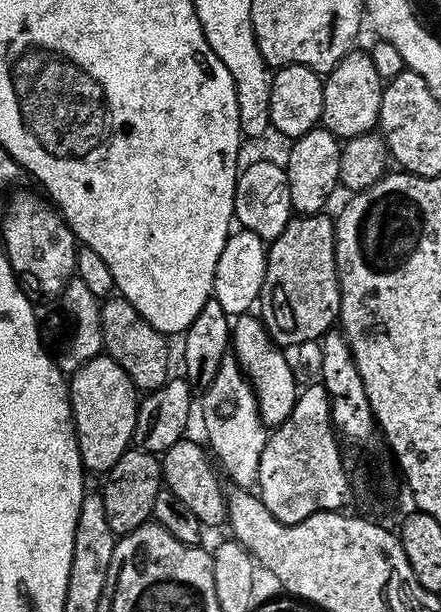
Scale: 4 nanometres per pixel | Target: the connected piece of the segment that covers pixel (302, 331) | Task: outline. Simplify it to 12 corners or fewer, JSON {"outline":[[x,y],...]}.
{"outline":[[299,216],[269,246],[261,320],[275,345],[339,324],[335,222]]}

